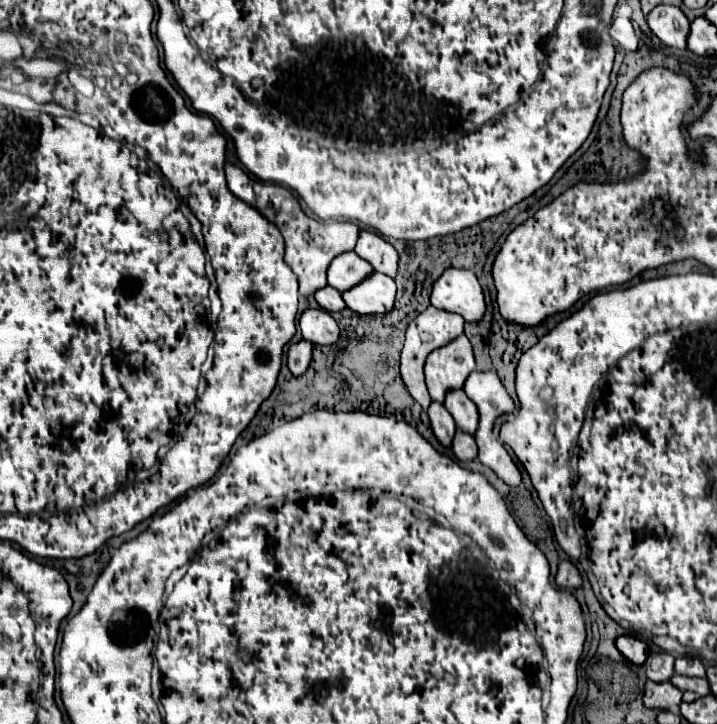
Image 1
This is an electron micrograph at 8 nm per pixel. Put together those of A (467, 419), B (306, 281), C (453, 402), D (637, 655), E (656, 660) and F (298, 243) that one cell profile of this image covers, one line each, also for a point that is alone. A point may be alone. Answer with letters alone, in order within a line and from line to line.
A C
B F
D
E

